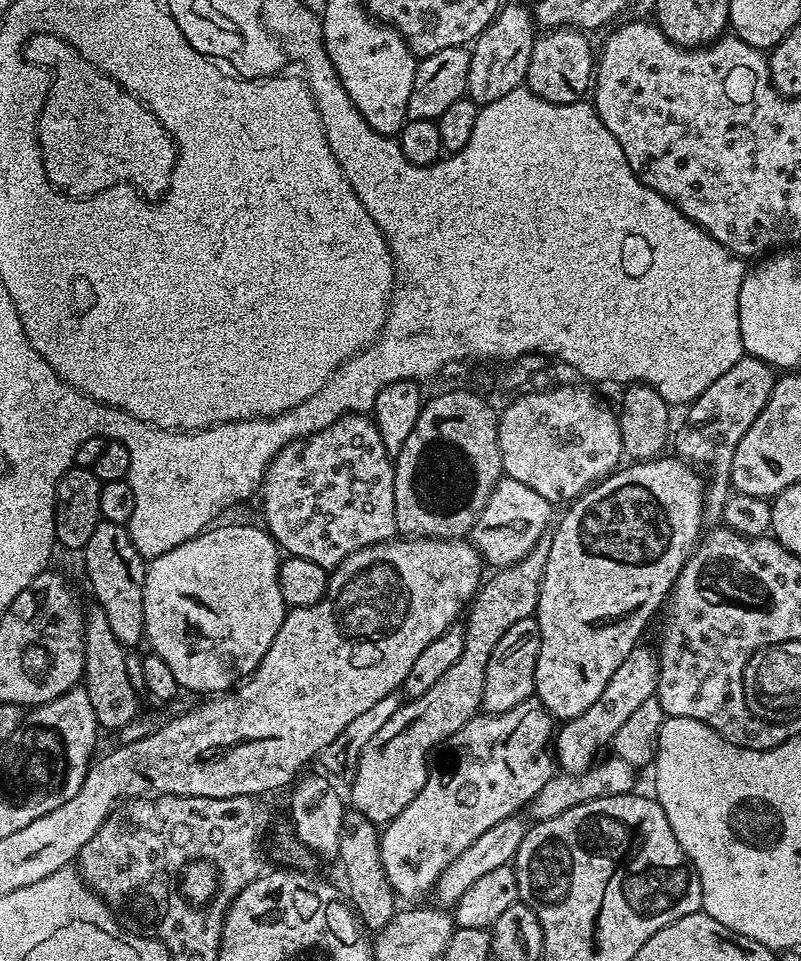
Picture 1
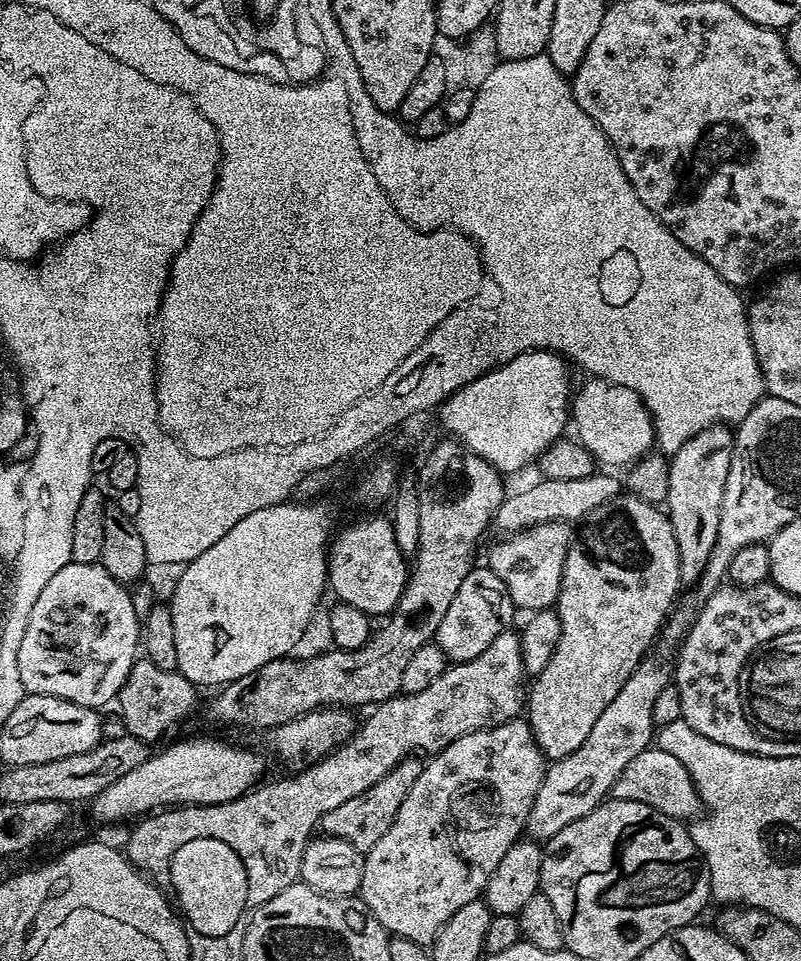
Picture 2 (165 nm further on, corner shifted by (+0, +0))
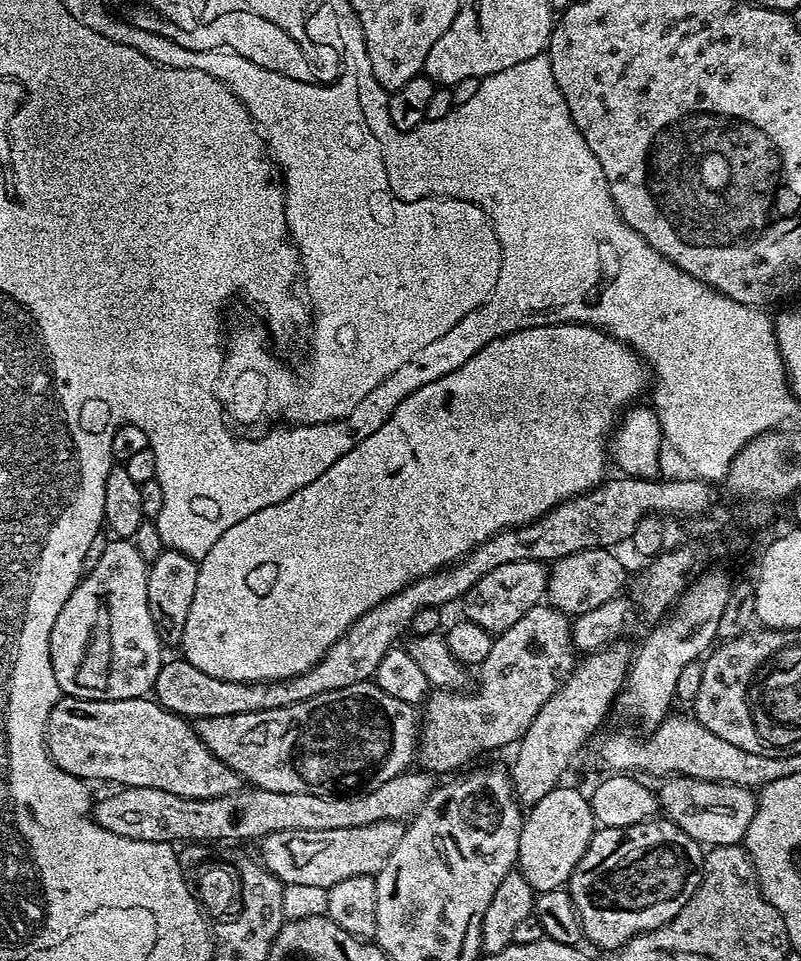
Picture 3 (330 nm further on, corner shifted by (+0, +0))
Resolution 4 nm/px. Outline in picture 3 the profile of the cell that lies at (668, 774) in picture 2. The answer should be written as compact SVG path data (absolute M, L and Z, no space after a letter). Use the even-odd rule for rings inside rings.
M689 776L667 777L663 784L658 792L658 802L665 817L702 846L730 846L743 841L756 813L757 793L753 789Z

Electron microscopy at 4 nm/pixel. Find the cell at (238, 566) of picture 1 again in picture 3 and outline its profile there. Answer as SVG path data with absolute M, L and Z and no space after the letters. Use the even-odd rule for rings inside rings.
M553 326L550 328L527 328L519 334L511 336L503 336L498 338L496 343L488 344L482 351L476 352L474 358L470 362L466 362L463 368L460 368L453 375L442 377L435 384L427 384L422 386L414 394L410 394L407 400L400 403L399 408L393 410L391 416L388 417L386 423L378 426L378 430L374 434L370 434L367 440L360 443L359 448L349 448L345 451L342 458L338 458L338 462L334 466L330 466L328 472L323 472L319 480L315 480L310 488L298 490L296 495L286 498L281 504L274 506L266 506L264 512L258 514L250 514L248 520L238 522L238 526L234 526L230 530L226 530L226 534L222 538L218 538L218 542L214 546L210 546L207 557L199 561L200 583L194 590L194 598L192 599L192 609L186 618L184 626L184 638L182 641L183 659L190 661L194 666L198 666L198 670L208 672L210 678L218 678L219 680L243 680L245 682L271 682L274 680L285 680L298 672L305 672L312 668L312 665L319 662L321 656L326 654L326 650L335 642L337 638L354 620L359 616L368 612L370 608L386 598L390 598L393 592L400 591L405 584L413 584L418 576L428 576L437 568L449 567L450 562L461 560L467 553L473 552L482 542L486 542L489 536L504 531L505 528L520 528L527 524L530 520L537 520L543 512L549 512L553 504L560 504L563 500L567 500L569 496L577 496L583 492L588 492L591 488L596 487L605 479L604 467L610 464L609 457L609 437L610 433L618 424L618 417L633 402L639 401L640 391L644 388L644 383L649 383L650 372L647 367L642 366L642 361L635 352L626 344L618 342L617 337L600 336L600 332L593 326Z

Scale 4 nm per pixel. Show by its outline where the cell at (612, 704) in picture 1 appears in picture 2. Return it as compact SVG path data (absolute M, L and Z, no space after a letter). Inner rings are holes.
M723 423L694 433L668 460L670 486L666 511L672 523L674 538L678 542L681 585L695 585L718 538L718 522L722 514L722 494L726 486L726 474L730 472L734 432Z

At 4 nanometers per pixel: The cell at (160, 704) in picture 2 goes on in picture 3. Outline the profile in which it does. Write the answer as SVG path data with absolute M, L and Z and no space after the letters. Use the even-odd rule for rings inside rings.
M365 682L346 686L342 690L330 690L326 694L318 694L318 698L306 698L302 702L294 702L294 706L282 706L278 710L258 710L246 714L230 714L214 718L197 719L194 729L200 741L218 758L239 774L241 781L247 782L253 788L274 790L282 794L318 794L319 796L339 796L350 792L364 792L374 786L382 786L382 782L390 782L390 778L398 778L398 774L409 771L418 756L418 720L413 705L402 702L398 698L390 698L386 690L382 690L374 682Z

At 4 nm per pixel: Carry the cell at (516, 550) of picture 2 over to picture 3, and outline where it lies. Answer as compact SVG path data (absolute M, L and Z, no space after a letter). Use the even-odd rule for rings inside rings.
M591 548L555 561L548 573L546 593L552 607L575 618L621 595L625 591L624 564L615 556L616 554L615 551L606 548Z

